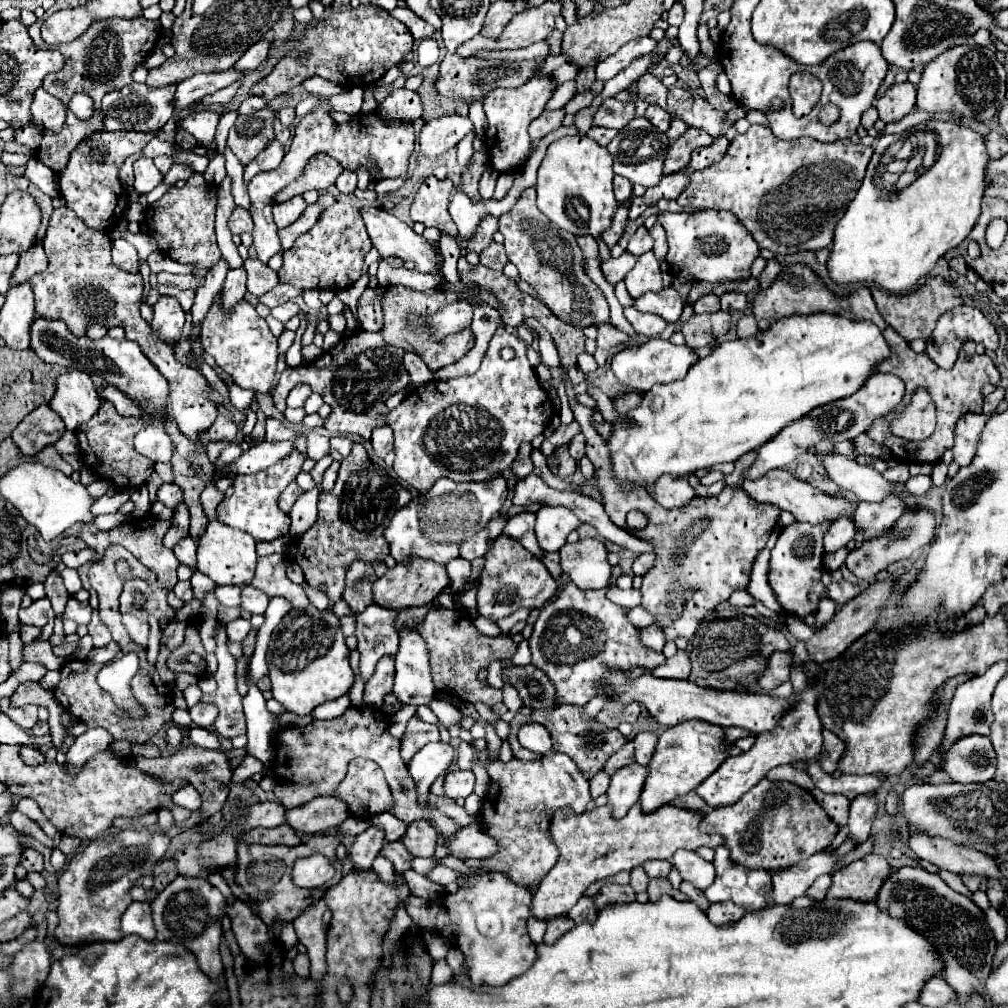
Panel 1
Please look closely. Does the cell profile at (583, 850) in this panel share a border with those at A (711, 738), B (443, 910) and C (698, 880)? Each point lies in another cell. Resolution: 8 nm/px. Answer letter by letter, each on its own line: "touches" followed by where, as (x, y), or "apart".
A: touches (652, 811)
B: touches (530, 901)
C: touches (683, 849)

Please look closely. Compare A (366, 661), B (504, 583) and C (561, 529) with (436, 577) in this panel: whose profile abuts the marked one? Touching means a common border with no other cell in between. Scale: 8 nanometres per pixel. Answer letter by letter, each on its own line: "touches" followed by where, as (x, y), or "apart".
A: touches (384, 607)
B: apart
C: apart

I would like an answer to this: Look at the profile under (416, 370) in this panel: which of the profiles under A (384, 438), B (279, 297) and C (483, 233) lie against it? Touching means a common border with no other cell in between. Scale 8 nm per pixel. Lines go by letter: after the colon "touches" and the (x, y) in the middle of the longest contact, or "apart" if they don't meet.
A: apart
B: apart
C: apart

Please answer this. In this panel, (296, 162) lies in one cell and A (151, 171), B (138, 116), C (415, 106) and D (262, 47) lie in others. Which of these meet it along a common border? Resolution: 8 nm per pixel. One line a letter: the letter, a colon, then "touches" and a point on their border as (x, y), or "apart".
A: apart
B: apart
C: touches (391, 121)
D: apart

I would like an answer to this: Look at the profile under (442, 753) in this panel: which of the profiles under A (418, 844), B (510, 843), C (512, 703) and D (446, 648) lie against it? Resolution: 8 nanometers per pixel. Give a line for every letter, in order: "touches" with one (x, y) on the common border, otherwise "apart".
A: apart
B: touches (454, 757)
C: apart
D: apart

